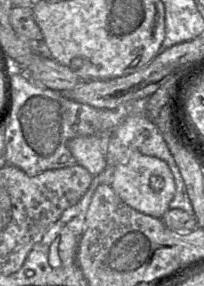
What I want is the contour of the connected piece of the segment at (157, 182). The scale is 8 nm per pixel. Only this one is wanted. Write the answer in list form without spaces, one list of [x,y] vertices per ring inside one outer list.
[[[134,152],[127,163],[115,167],[110,187],[129,207],[159,219],[170,209],[169,205],[176,191],[174,177],[167,163],[139,152]]]

